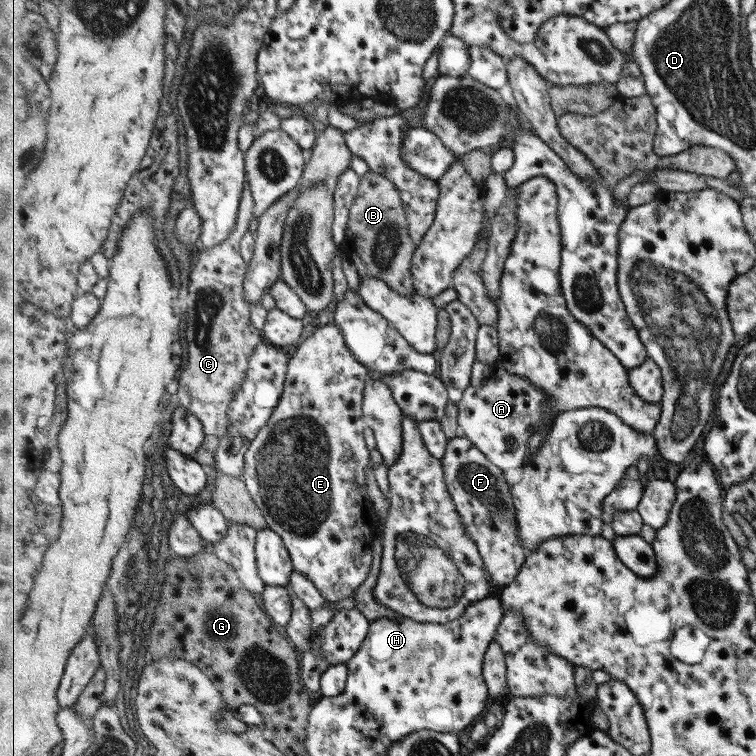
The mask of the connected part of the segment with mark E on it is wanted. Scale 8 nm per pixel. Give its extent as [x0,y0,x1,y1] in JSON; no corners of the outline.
[243,323,378,602]

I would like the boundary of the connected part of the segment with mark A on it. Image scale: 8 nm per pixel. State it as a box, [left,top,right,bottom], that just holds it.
[458,360,555,485]

